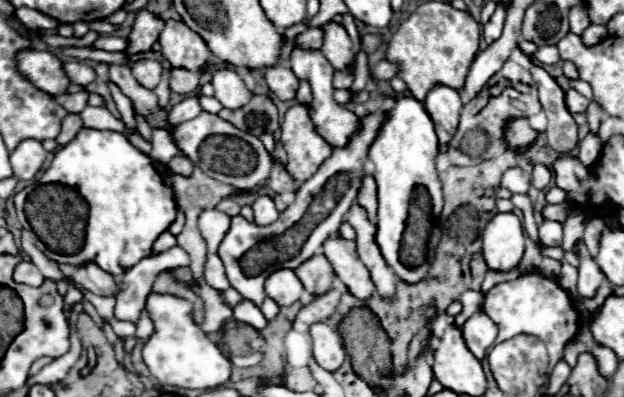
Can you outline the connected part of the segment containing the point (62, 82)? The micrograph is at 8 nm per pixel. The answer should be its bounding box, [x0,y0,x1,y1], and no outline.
[17,50,71,96]

